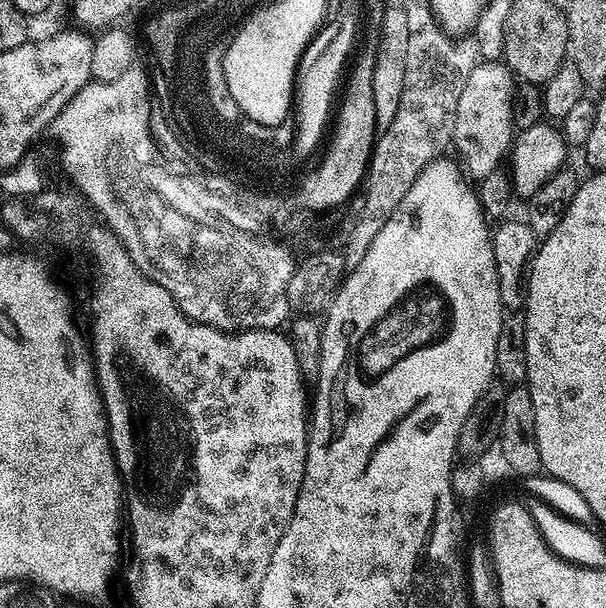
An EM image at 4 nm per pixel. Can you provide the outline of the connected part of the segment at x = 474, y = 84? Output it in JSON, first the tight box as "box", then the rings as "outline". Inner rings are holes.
{"box":[453,60,516,180],"outline":[[[480,60],[472,69],[467,82],[463,87],[456,109],[455,129],[453,130],[454,146],[458,147],[465,161],[466,172],[476,180],[495,171],[502,163],[501,159],[510,152],[512,141],[515,137],[513,124],[513,97],[516,90],[515,77],[509,67],[502,61]]]}

